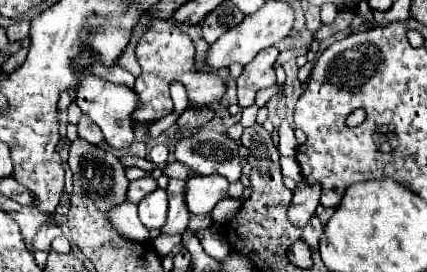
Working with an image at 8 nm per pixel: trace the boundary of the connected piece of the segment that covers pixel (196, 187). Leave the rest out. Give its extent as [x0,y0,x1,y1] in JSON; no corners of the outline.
[186,173,228,215]

